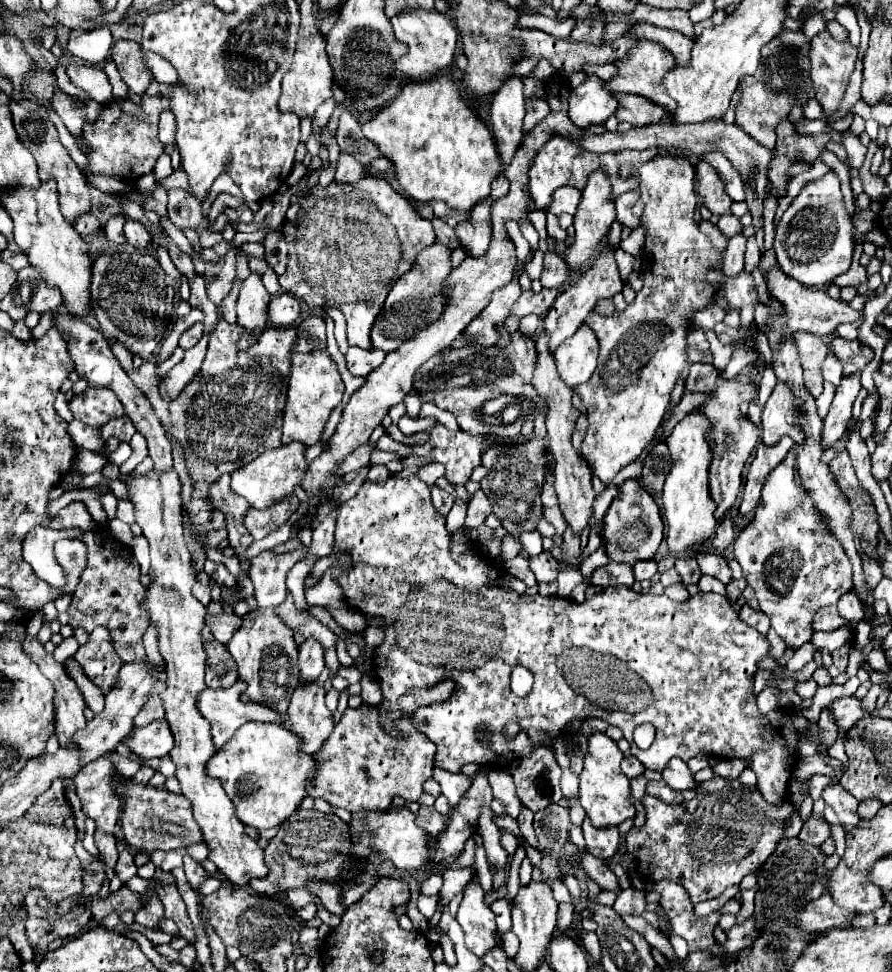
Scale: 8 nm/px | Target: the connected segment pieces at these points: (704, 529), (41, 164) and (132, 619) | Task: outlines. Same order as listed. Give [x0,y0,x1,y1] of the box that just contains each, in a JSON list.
[[663,411,717,553],[9,99,91,225],[63,529,147,663]]

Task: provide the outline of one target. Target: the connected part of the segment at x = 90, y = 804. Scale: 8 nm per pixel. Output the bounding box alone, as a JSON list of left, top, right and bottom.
[73,755,121,833]

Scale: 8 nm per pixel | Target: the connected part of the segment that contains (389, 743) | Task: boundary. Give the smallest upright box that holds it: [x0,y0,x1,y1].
[307,705,437,811]

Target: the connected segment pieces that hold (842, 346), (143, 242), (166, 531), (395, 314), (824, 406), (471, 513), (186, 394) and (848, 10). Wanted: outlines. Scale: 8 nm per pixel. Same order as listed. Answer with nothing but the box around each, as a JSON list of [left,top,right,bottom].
[[831,335,873,375],[125,219,151,251],[125,469,269,885],[371,243,451,353],[816,381,836,420],[465,491,491,529],[165,321,297,525],[834,6,861,49]]

